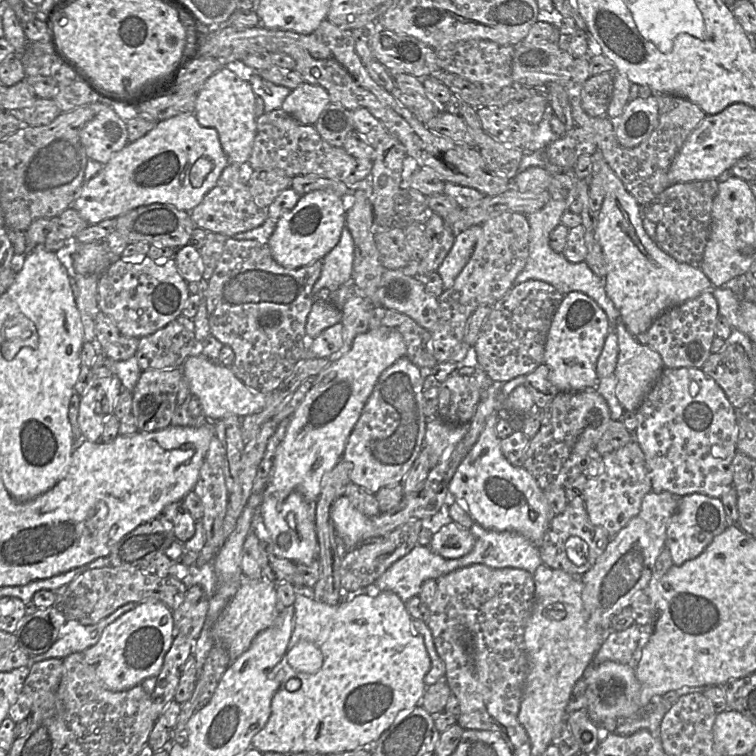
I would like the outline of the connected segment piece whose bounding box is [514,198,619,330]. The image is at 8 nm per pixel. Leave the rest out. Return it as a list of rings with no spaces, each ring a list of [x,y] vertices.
[[[567,198],[564,200],[551,199],[542,209],[526,215],[530,225],[529,256],[525,267],[520,274],[517,275],[514,285],[528,280],[540,280],[552,285],[563,295],[574,291],[584,293],[594,300],[605,312],[610,324],[610,330],[613,330],[619,318],[619,312],[606,294],[603,279],[597,277],[585,261],[571,263],[563,254],[554,252],[550,247],[550,234],[555,227],[561,223],[561,217],[567,209]]]

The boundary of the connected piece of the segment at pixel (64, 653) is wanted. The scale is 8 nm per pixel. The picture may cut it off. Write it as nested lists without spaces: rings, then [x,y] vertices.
[[[128,603],[121,606],[108,617],[93,625],[84,625],[75,620],[66,620],[61,626],[58,638],[51,648],[45,653],[30,656],[30,663],[36,663],[47,659],[64,659],[76,652],[83,652],[95,645],[103,630],[124,613],[133,609],[138,603]]]

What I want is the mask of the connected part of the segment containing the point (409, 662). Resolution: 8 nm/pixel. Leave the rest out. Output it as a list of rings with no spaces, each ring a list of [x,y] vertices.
[[[381,591],[376,596],[356,594],[348,597],[337,605],[318,602],[300,593],[296,593],[294,607],[294,627],[284,658],[269,673],[269,678],[279,683],[279,688],[271,702],[271,714],[266,725],[252,738],[251,746],[261,753],[276,752],[292,754],[298,752],[314,752],[332,754],[359,749],[363,745],[376,742],[387,730],[399,714],[408,712],[418,706],[425,692],[425,675],[430,669],[431,660],[427,653],[424,640],[412,626],[412,617],[406,609],[406,603],[392,591]]]

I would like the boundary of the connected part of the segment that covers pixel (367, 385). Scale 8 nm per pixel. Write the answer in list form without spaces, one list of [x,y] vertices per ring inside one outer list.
[[[388,327],[369,329],[356,336],[351,349],[339,359],[331,361],[314,378],[313,386],[290,417],[285,436],[276,449],[268,492],[278,501],[284,501],[290,493],[297,491],[308,502],[316,502],[323,476],[342,459],[347,440],[380,375],[405,354],[406,345],[398,331]]]

